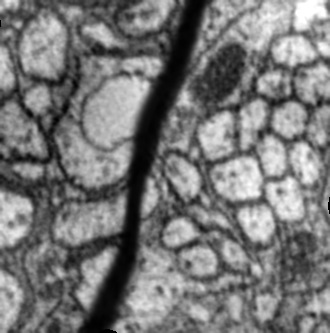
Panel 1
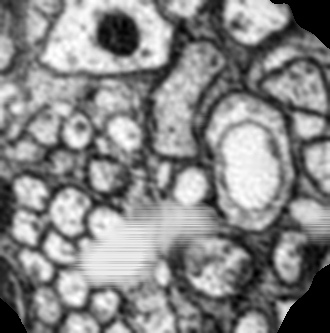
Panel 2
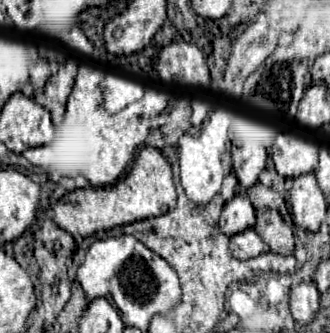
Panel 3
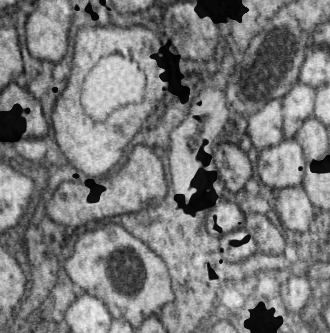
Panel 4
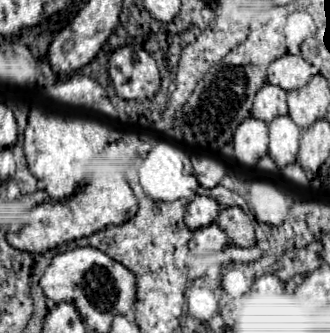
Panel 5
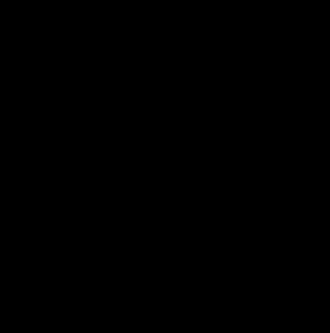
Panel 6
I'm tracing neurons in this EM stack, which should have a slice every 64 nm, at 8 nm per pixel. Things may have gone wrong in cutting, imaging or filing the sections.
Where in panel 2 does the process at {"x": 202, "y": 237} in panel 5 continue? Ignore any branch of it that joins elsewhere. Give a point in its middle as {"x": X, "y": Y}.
{"x": 45, "y": 128}

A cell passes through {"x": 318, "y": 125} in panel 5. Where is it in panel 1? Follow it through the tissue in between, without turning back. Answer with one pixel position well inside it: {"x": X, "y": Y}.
{"x": 325, "y": 122}

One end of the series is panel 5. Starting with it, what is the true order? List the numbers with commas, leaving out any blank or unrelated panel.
5, 3, 4, 1, 2

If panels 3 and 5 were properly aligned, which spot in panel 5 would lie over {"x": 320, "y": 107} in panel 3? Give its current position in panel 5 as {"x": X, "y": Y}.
{"x": 275, "y": 105}

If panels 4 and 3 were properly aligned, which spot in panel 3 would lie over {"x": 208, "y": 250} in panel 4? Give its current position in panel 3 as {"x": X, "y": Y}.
{"x": 220, "y": 255}

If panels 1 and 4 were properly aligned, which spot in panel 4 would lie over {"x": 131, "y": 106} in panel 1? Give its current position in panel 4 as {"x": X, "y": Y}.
{"x": 121, "y": 81}

